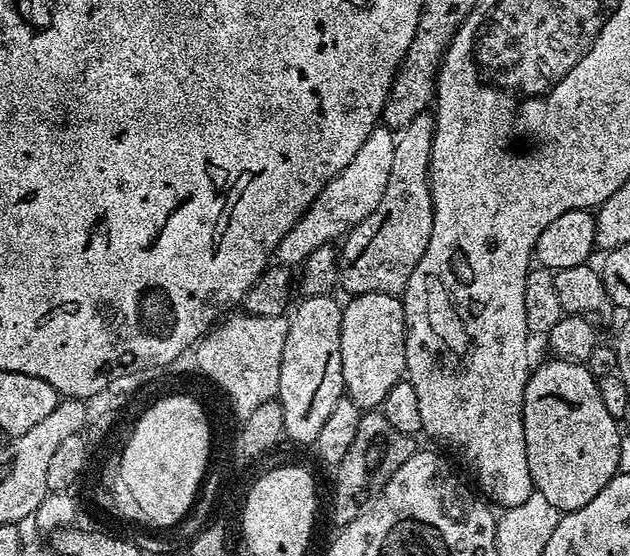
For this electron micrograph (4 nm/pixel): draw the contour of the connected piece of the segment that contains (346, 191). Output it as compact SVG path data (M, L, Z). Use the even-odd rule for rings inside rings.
M376 127L370 132L368 139L364 139L364 147L356 151L352 163L348 163L344 171L340 171L326 184L324 191L316 195L310 209L304 211L304 215L288 231L288 235L280 239L276 250L277 264L287 267L301 266L308 259L308 255L316 251L316 247L324 247L345 238L351 229L355 229L360 222L368 219L368 215L372 215L372 211L376 211L384 196L384 187L388 187L395 136L395 130L385 127Z

